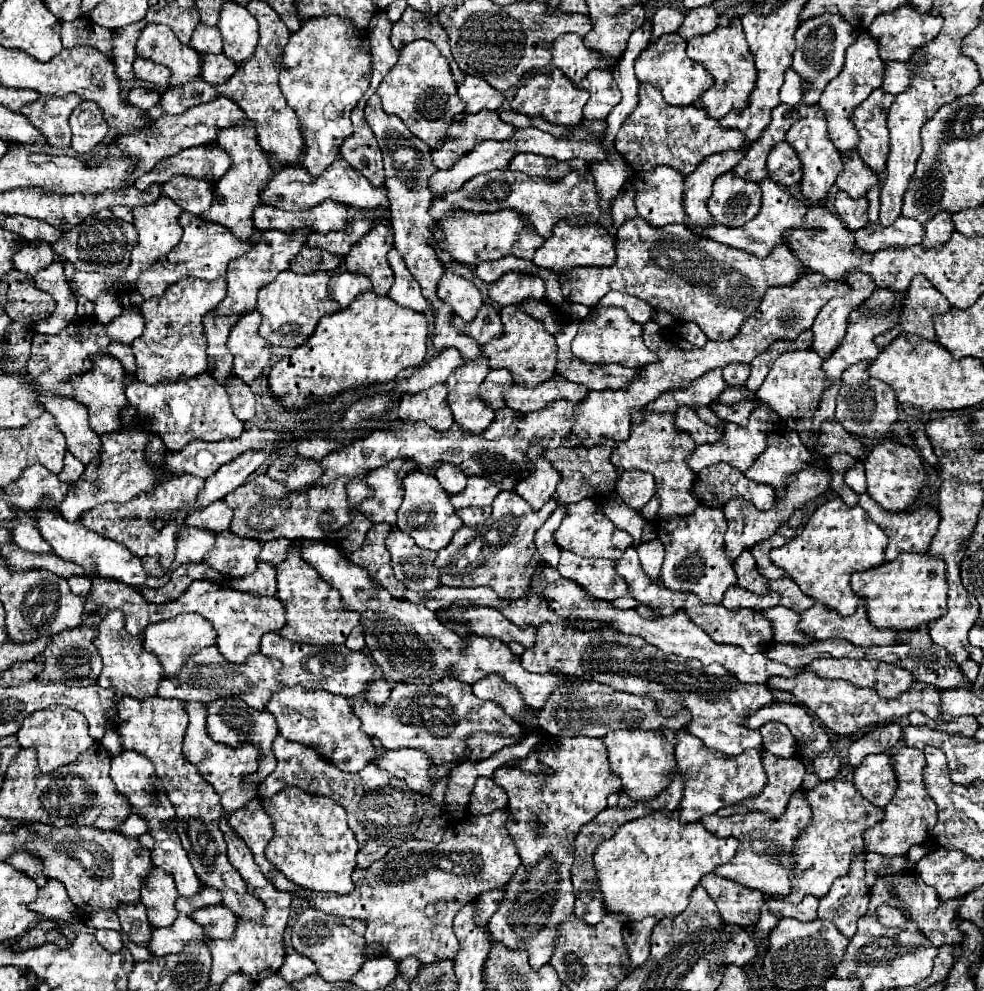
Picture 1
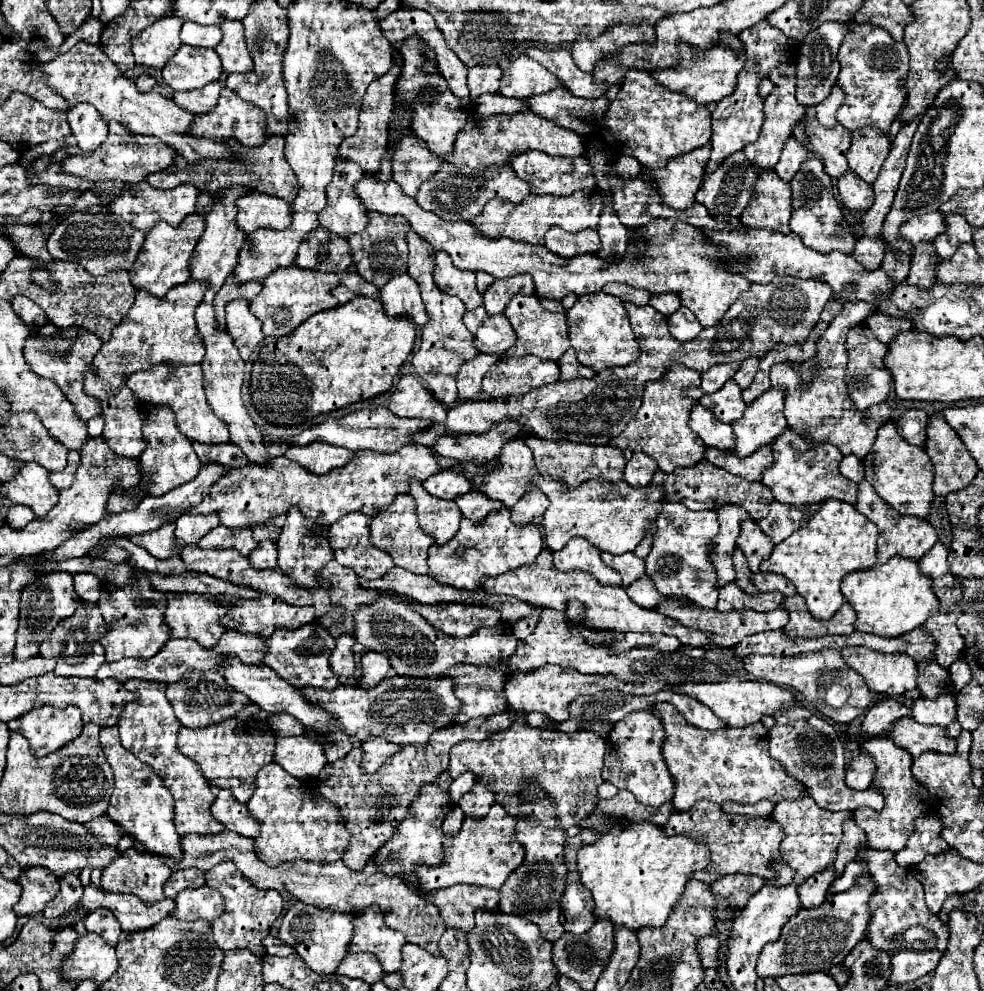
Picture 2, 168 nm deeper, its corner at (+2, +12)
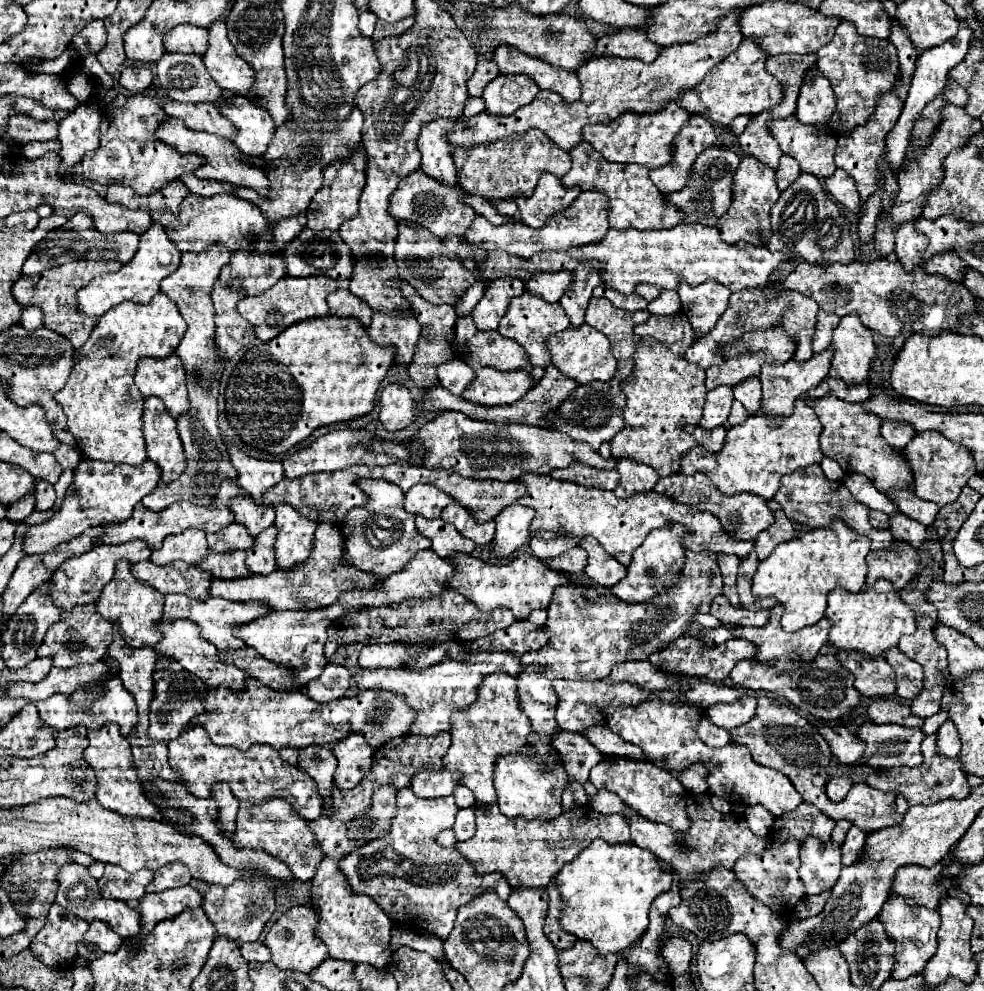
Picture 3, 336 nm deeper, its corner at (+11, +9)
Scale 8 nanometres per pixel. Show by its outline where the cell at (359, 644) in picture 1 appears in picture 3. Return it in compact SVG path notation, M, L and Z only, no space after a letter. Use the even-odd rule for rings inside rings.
M328 663L324 667L322 675L308 683L306 693L320 703L328 703L332 699L346 695L346 691L350 689L350 679L352 679L352 673L350 673L348 667Z

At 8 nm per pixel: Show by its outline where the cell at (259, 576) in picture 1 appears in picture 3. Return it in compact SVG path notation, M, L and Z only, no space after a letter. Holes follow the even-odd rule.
M270 527L268 531L262 531L254 539L254 545L246 551L246 563L252 573L268 575L276 571L276 559L272 559L272 539L274 537L276 537L276 529Z

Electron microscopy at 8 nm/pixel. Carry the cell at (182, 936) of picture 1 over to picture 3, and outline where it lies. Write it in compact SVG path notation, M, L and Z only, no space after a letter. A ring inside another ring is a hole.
M70 863L68 867L60 869L60 887L58 887L56 903L62 905L66 911L74 913L76 917L84 919L84 921L94 921L94 919L106 921L124 939L126 937L134 937L134 935L140 933L140 913L138 913L138 909L132 909L126 901L100 897L98 887L96 887L96 879L82 865Z

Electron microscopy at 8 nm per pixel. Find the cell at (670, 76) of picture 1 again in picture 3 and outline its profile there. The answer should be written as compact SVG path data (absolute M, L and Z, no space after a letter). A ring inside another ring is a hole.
M744 39L734 53L730 53L724 61L712 67L712 71L708 71L708 75L694 89L684 91L676 99L676 103L684 107L690 115L706 115L718 125L730 125L732 119L738 115L756 115L768 107L774 107L776 103L780 103L782 91L780 83L776 83L776 79L772 79L772 75L764 71L764 61L766 55L752 41Z

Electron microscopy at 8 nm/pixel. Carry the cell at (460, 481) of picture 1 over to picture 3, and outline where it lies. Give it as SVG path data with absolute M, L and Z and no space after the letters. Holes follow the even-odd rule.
M416 485L412 487L412 491L406 493L406 501L404 501L404 507L406 511L410 513L420 513L428 519L434 519L434 517L440 517L442 515L442 509L452 503L454 499L440 491L438 487L432 487L432 485Z

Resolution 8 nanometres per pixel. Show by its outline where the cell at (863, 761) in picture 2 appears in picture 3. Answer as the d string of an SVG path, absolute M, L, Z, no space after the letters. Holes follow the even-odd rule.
M832 777L826 785L826 795L832 799L832 801L840 801L846 797L848 789L852 787L852 779L850 777Z

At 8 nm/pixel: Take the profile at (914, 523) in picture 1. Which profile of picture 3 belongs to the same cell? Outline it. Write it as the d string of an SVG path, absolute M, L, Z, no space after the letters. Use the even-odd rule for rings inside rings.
M896 541L890 549L870 551L866 557L868 575L866 587L872 587L876 579L890 579L900 591L920 569L920 553L908 541Z

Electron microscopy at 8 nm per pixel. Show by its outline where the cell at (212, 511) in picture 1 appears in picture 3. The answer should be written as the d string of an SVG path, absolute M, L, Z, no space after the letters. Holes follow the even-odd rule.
M188 529L180 535L168 535L162 541L162 547L152 551L150 561L156 565L168 565L174 561L186 561L186 563L198 563L208 555L206 545L206 533L202 529Z

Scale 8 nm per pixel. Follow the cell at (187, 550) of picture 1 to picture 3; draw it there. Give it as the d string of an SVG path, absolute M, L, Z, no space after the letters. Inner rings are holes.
M136 539L136 541L128 541L120 545L96 545L92 551L80 557L70 557L52 575L52 583L54 583L52 599L62 609L72 609L74 605L80 605L80 603L94 603L96 595L100 595L100 587L104 587L104 583L112 579L118 559L140 563L140 561L148 561L150 553L152 549L148 547L148 543L144 543L142 539Z

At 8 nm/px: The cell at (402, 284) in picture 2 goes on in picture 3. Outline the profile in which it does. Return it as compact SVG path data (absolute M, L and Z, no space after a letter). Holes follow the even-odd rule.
M374 311L368 333L370 339L380 345L394 345L394 361L408 365L414 355L416 339L420 337L420 323L408 311L396 311L396 315Z

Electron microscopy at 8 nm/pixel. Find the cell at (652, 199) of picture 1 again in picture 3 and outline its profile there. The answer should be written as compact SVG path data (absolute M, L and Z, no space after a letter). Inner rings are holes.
M692 115L680 129L680 135L676 135L672 161L660 169L650 171L652 183L660 189L662 195L680 191L680 187L688 183L698 155L714 145L716 145L716 131L710 125L710 121L704 119L702 115Z

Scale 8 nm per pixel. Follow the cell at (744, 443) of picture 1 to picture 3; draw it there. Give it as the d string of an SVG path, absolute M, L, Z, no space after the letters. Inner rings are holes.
M822 351L820 355L814 355L812 359L804 361L804 363L796 363L796 361L786 361L786 363L780 363L780 365L770 365L770 363L764 363L762 365L762 371L760 371L760 381L762 381L762 405L758 409L758 415L770 419L774 425L780 425L788 415L790 411L794 409L794 403L796 399L818 387L818 383L828 375L830 371L830 359L832 359L832 351Z

